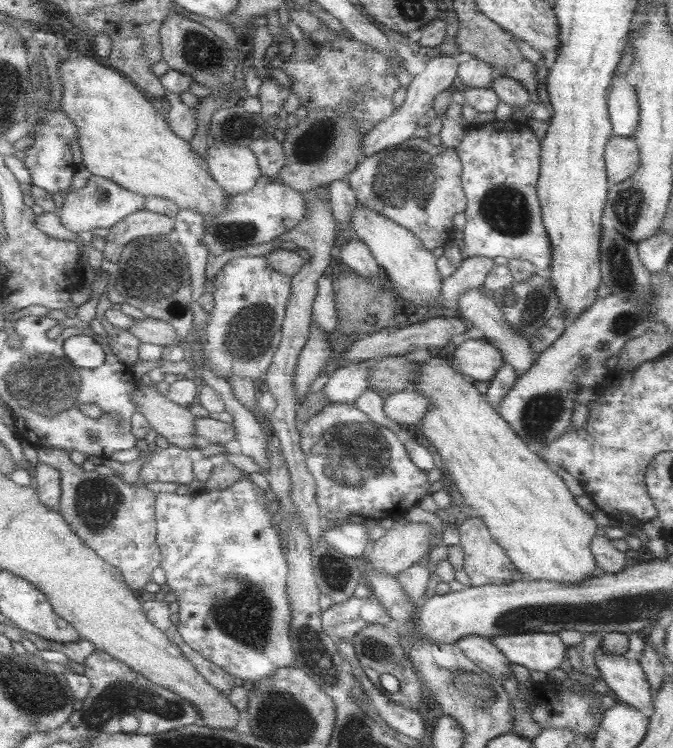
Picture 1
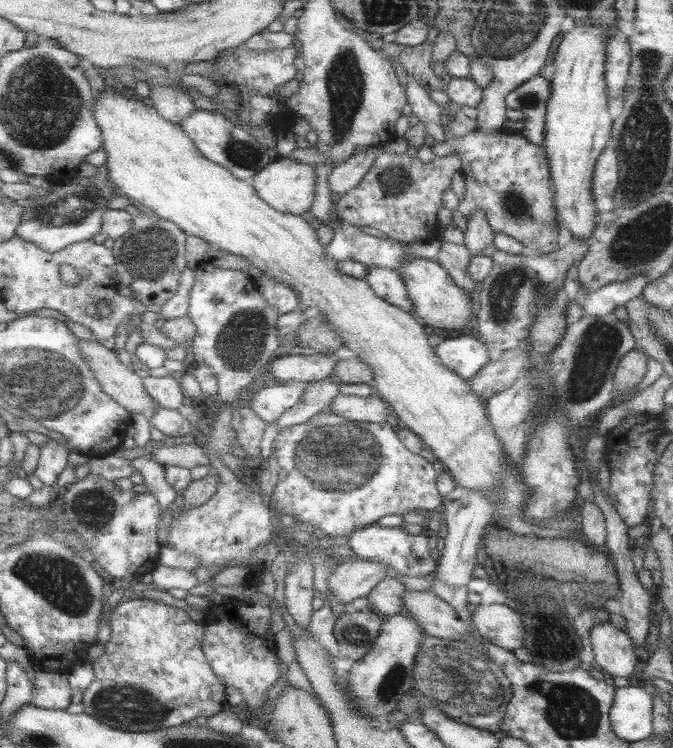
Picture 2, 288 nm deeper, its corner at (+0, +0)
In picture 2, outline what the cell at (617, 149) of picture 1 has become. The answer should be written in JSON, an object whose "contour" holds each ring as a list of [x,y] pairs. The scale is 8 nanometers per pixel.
{"contour":[[[613,142],[605,144],[603,152],[595,160],[591,182],[593,182],[591,184],[591,196],[593,196],[597,212],[599,214],[611,212],[615,208],[613,196],[615,196],[615,188],[619,184],[619,164],[617,164]]]}

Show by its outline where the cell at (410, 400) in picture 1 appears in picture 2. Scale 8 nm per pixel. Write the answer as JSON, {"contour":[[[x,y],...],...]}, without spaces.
{"contour":[[[377,394],[371,396],[371,398],[361,398],[361,396],[339,396],[339,400],[335,400],[335,404],[331,404],[331,410],[333,414],[339,414],[339,418],[345,418],[349,422],[363,422],[363,424],[385,424],[391,416],[391,406],[385,404],[385,400],[381,400]]]}

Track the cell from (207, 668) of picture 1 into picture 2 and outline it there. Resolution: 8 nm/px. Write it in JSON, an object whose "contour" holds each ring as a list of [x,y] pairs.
{"contour":[[[131,598],[129,602],[123,602],[115,608],[111,608],[111,640],[103,646],[105,648],[105,656],[101,656],[99,660],[93,660],[91,664],[95,666],[95,682],[83,692],[83,704],[85,704],[85,712],[95,716],[99,722],[105,722],[117,730],[127,730],[127,732],[157,732],[157,730],[169,730],[169,728],[179,728],[179,726],[185,726],[185,724],[193,724],[195,718],[199,716],[205,716],[205,718],[213,718],[217,714],[221,714],[225,708],[227,708],[227,686],[223,684],[223,680],[217,676],[217,672],[213,670],[207,654],[203,652],[203,640],[207,636],[207,630],[203,624],[195,624],[189,614],[185,610],[179,610],[179,608],[173,608],[165,602],[155,602],[155,600],[149,600],[149,598]]]}

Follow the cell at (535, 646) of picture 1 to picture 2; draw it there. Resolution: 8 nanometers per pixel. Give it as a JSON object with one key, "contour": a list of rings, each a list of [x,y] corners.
{"contour":[[[479,604],[475,610],[475,632],[485,642],[503,646],[505,650],[517,650],[523,642],[521,618],[513,612],[513,606],[507,604]]]}

